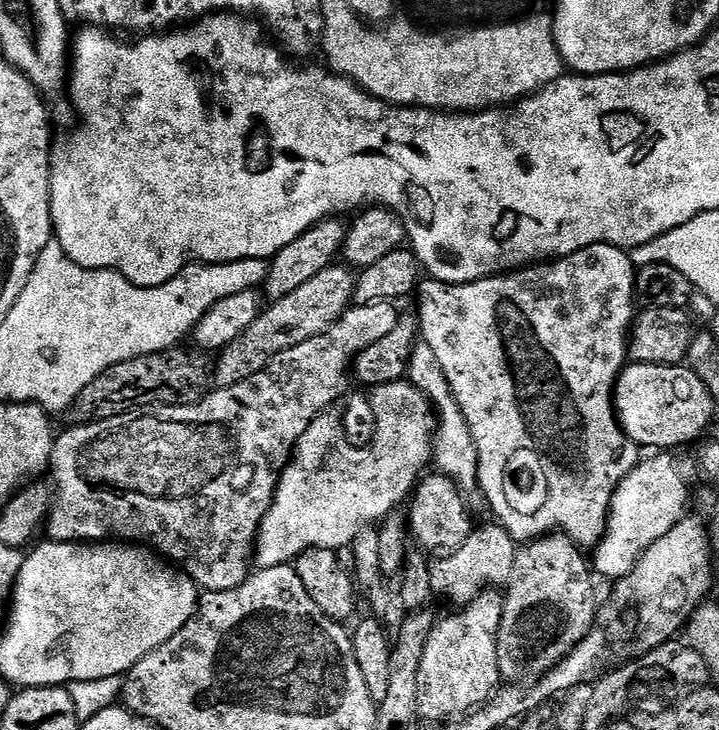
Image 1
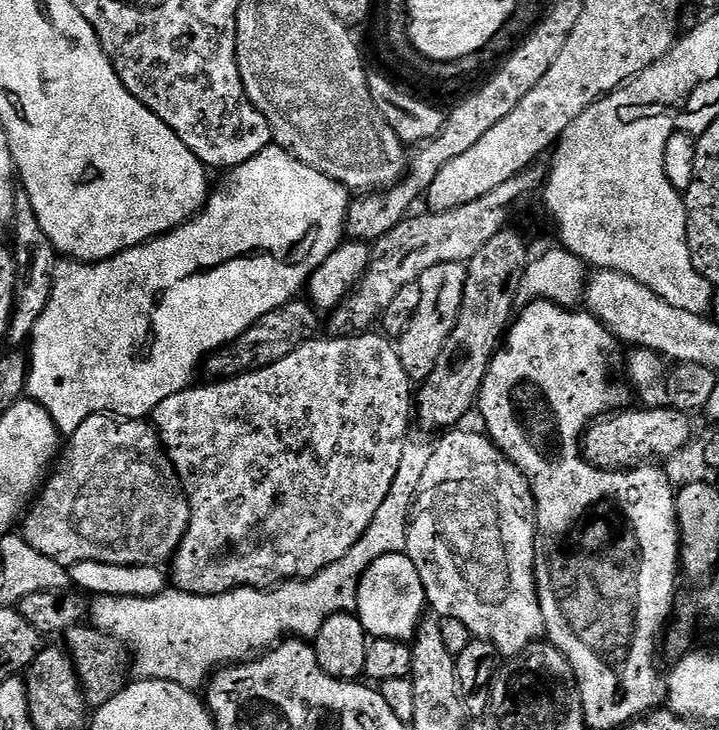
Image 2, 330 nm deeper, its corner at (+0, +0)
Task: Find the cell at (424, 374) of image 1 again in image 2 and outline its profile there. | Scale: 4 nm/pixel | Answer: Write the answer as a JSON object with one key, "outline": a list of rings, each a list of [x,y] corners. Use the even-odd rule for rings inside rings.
{"outline":[[[448,430],[439,437],[426,470],[422,470],[406,553],[421,575],[427,607],[437,617],[449,616],[465,624],[473,637],[487,640],[501,657],[511,658],[537,643],[546,632],[536,589],[536,501],[524,474],[487,435],[460,431]]]}

